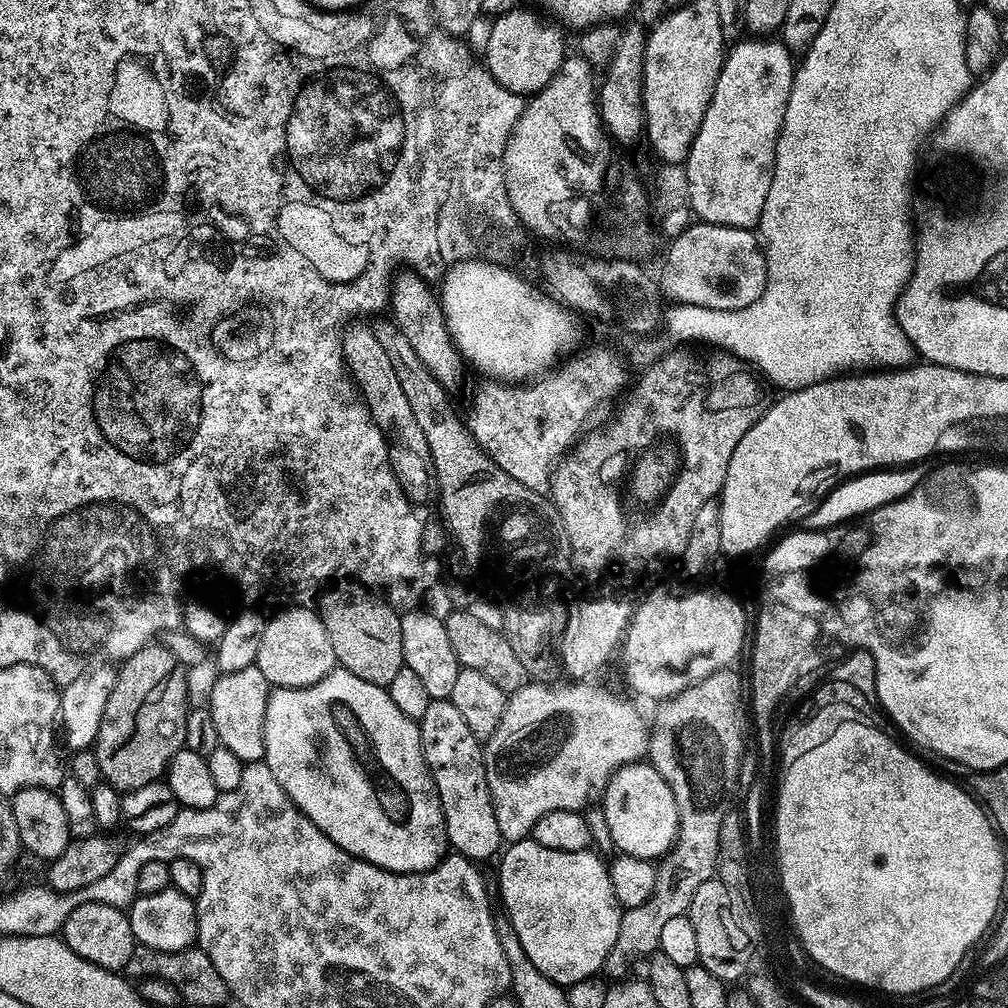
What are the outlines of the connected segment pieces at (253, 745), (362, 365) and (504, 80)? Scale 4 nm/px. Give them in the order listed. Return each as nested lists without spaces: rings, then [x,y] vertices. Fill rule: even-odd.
[[[255,666],[246,670],[236,670],[234,674],[221,675],[214,682],[214,694],[210,694],[207,710],[214,718],[220,743],[226,746],[226,750],[234,750],[234,754],[238,754],[238,758],[242,758],[245,762],[264,758],[264,723],[269,691],[270,685],[266,674],[262,674],[262,670],[258,670]]]
[[[371,327],[352,330],[350,328],[347,331],[344,339],[344,361],[362,395],[363,403],[372,414],[372,420],[384,431],[389,447],[390,463],[404,491],[417,501],[426,499],[430,494],[435,495],[436,472],[434,462],[431,460],[430,447],[427,446],[427,435],[422,434],[410,404],[402,394],[401,383],[394,374],[389,355],[378,344],[376,333]]]
[[[517,6],[495,17],[492,20],[488,45],[482,54],[483,62],[493,78],[506,86],[506,90],[525,98],[540,92],[548,85],[558,66],[562,66],[566,55],[565,29],[555,19],[544,16]]]

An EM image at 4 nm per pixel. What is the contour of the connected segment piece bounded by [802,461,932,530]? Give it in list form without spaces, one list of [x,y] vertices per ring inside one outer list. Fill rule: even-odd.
[[[920,461],[917,464],[895,469],[877,469],[860,473],[859,476],[849,477],[837,484],[831,492],[821,499],[821,502],[804,517],[803,527],[808,530],[823,530],[853,521],[856,516],[869,515],[883,505],[900,500],[929,476],[932,466],[929,461]]]

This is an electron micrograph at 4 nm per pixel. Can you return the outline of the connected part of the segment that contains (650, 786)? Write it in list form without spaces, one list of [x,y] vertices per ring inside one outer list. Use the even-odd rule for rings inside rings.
[[[648,762],[628,764],[612,776],[602,794],[602,811],[615,847],[625,856],[659,861],[672,851],[680,834],[674,790]]]

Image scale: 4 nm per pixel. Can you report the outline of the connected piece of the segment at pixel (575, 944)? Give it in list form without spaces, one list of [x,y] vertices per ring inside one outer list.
[[[531,838],[509,843],[499,857],[503,915],[514,926],[526,958],[561,986],[593,979],[618,938],[622,909],[610,882],[609,865],[599,859],[592,850],[550,850]]]

